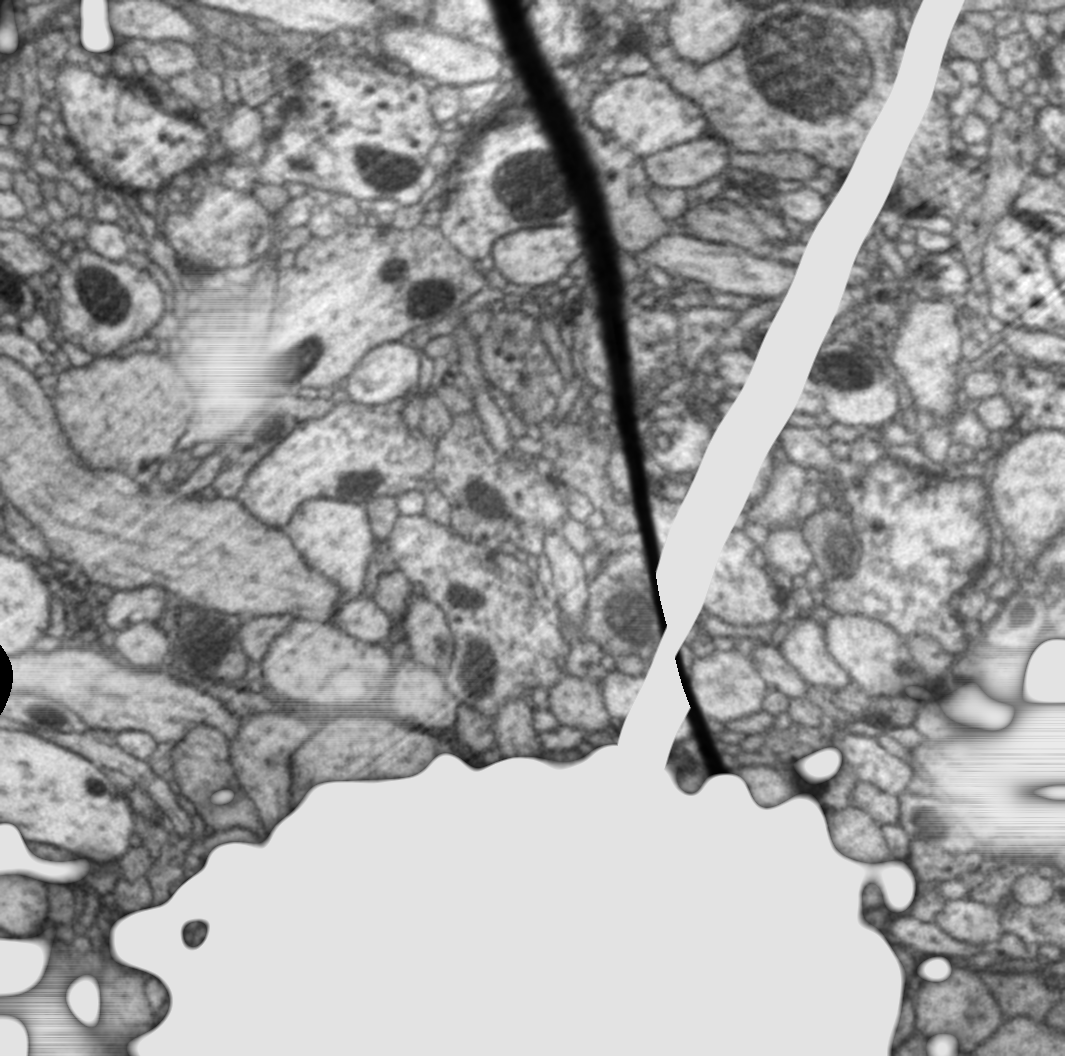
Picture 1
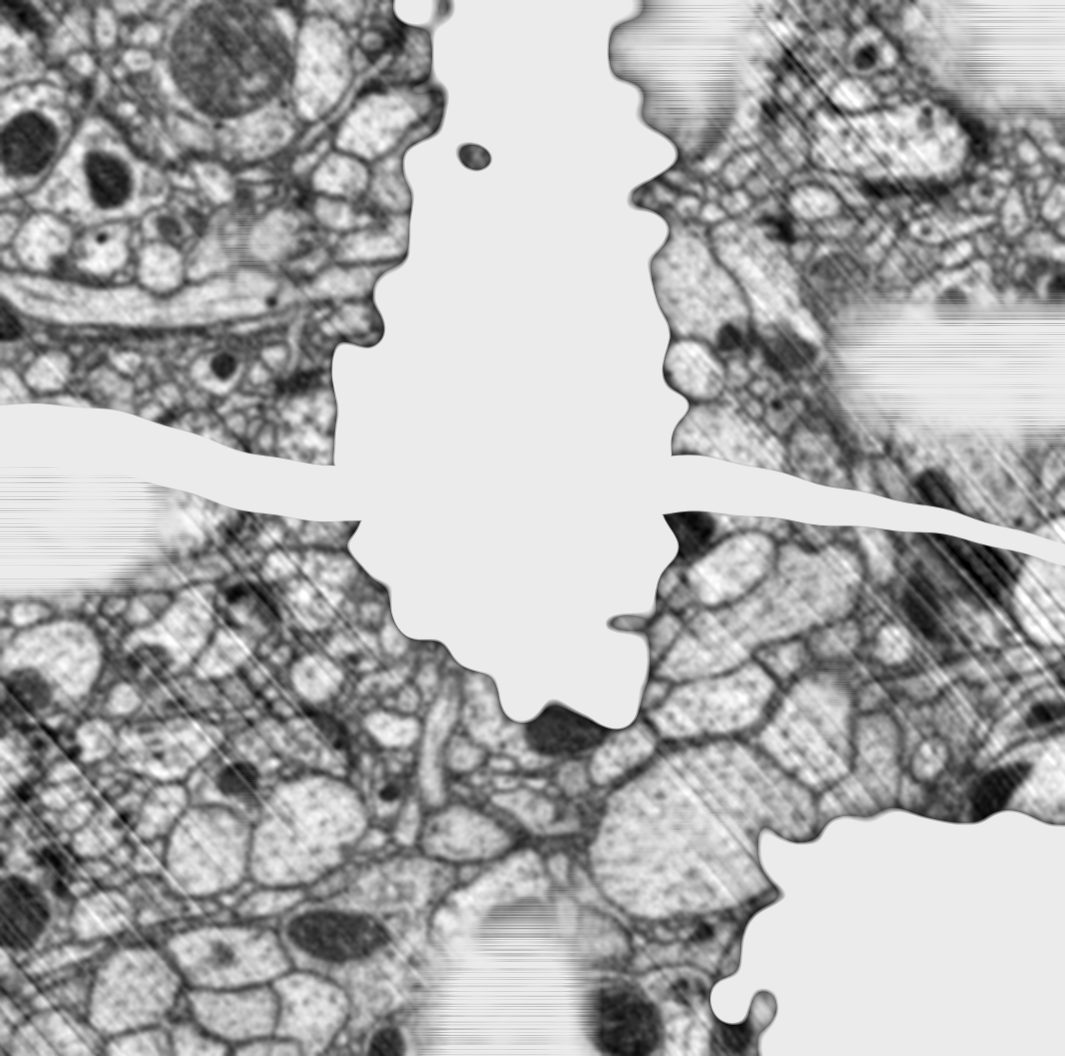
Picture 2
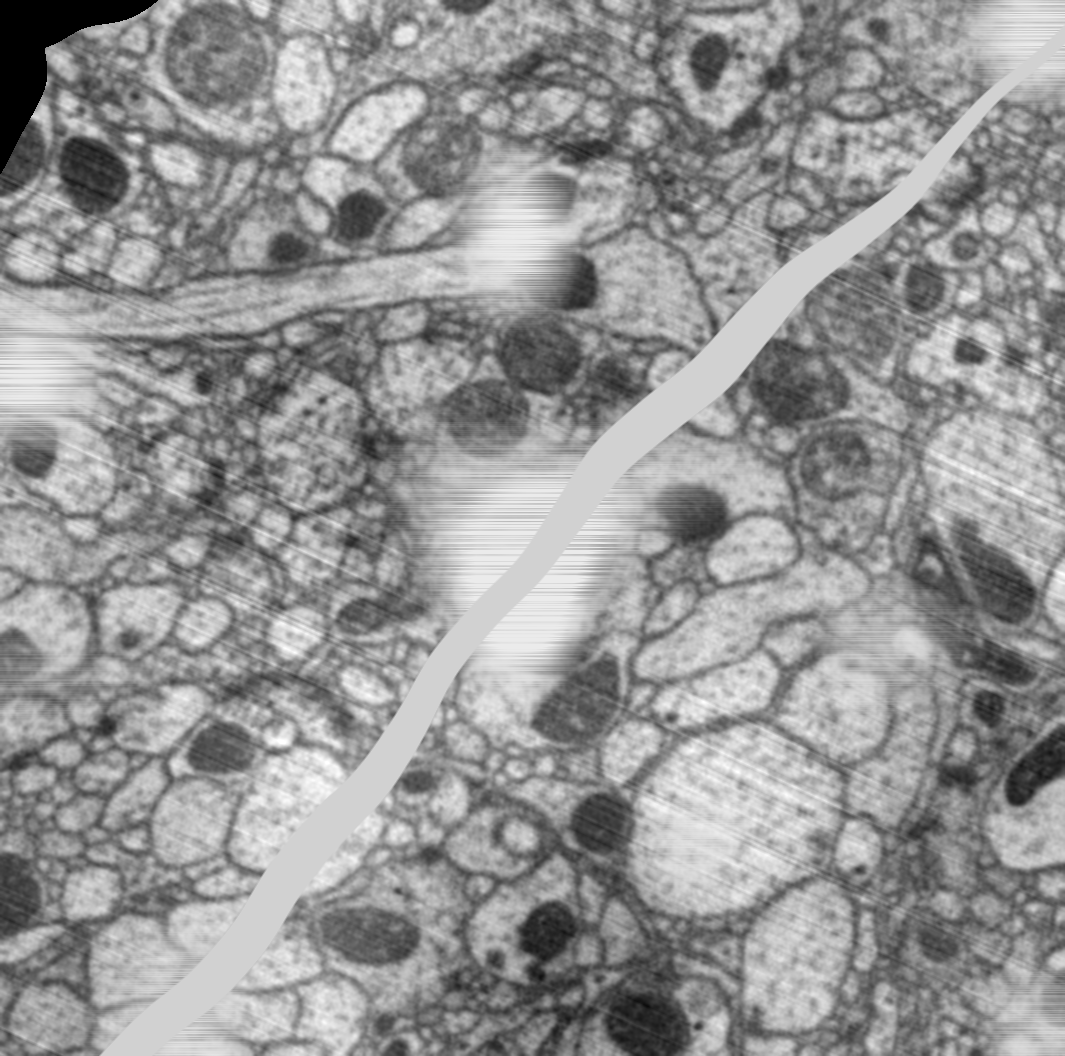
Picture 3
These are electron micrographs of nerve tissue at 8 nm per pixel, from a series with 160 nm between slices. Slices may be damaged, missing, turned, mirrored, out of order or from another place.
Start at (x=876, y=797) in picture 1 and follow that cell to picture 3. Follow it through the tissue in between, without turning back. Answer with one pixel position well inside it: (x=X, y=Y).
(x=129, y=806)

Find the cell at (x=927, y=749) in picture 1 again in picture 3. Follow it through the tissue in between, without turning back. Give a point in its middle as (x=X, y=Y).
(x=33, y=779)

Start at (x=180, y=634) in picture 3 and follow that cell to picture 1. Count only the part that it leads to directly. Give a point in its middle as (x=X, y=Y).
(x=806, y=653)

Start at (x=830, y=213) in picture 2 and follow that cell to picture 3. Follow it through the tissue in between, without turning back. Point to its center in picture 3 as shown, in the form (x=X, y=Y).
(x=785, y=211)

